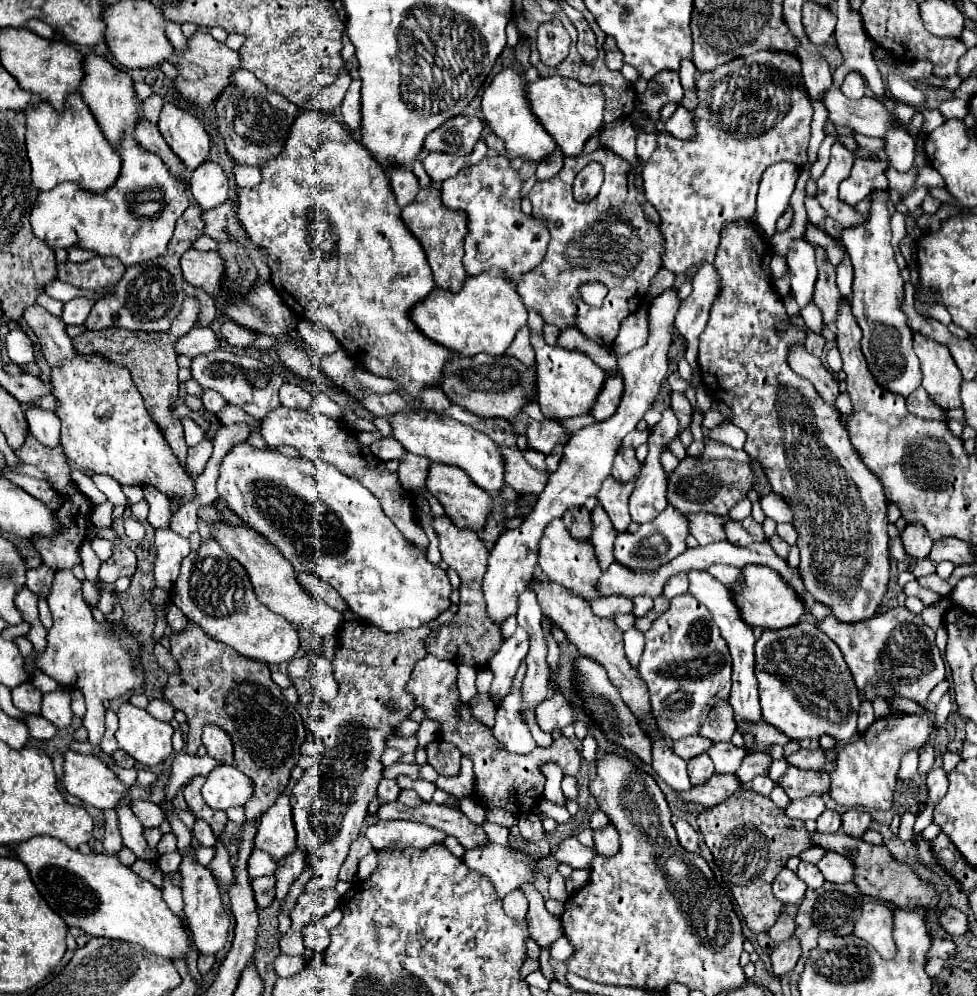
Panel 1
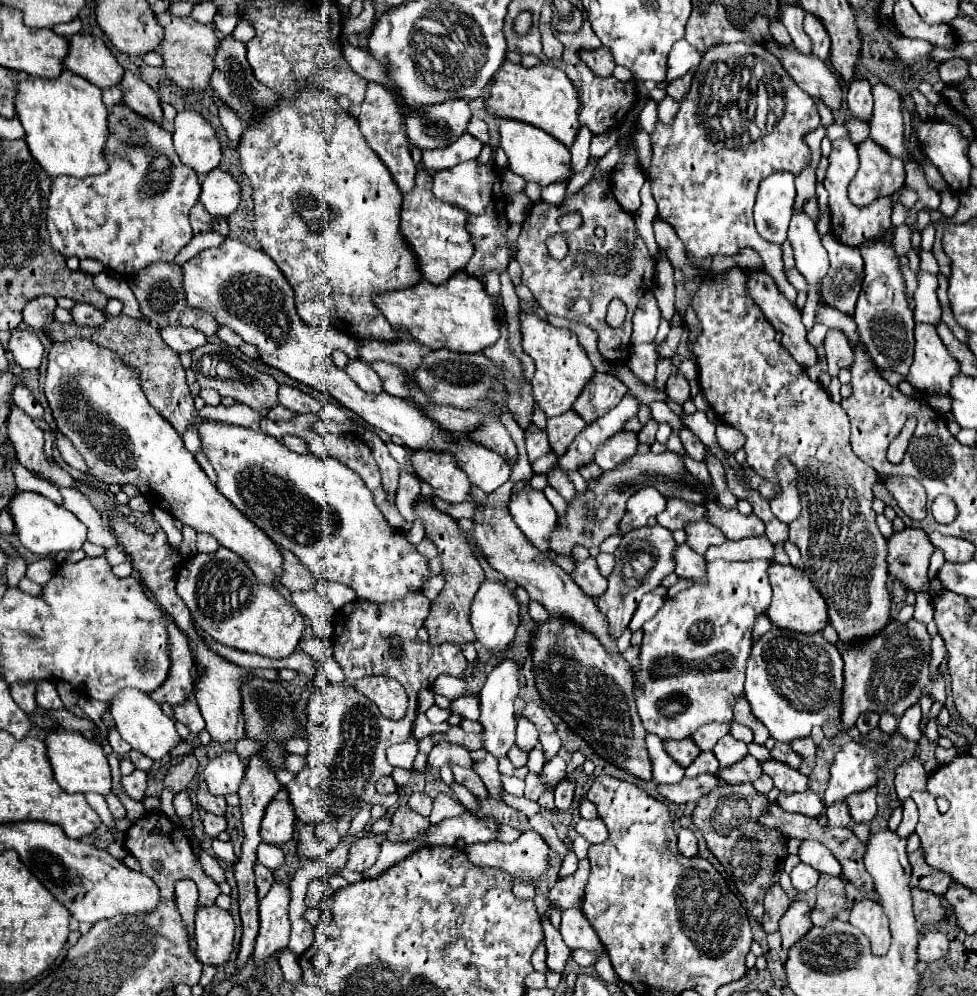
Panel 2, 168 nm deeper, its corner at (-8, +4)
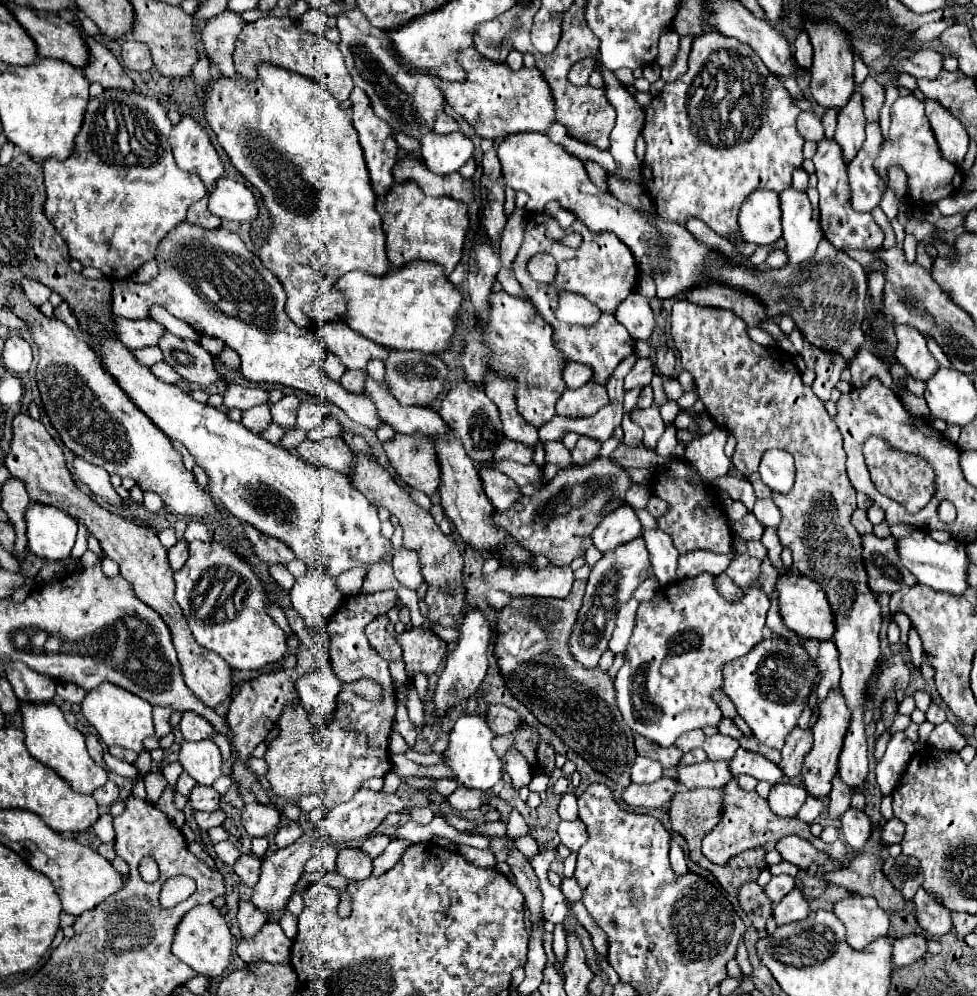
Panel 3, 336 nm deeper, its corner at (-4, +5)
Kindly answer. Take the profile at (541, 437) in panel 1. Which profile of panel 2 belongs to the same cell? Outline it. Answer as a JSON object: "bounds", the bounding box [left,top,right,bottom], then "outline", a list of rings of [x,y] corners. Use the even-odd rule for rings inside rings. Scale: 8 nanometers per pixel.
{"bounds":[526,425,550,461],"outline":[[[534,425],[526,427],[526,449],[528,449],[528,459],[536,461],[538,457],[546,455],[550,451],[548,445],[548,435],[544,435],[544,431],[536,429]]]}

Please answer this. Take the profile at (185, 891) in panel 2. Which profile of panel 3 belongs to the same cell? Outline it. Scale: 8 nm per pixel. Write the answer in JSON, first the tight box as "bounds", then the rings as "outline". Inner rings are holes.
{"bounds":[160,876,196,906],"outline":[[[188,876],[168,878],[168,882],[164,882],[164,886],[162,886],[160,904],[162,904],[162,906],[178,906],[178,904],[184,902],[194,890],[196,890],[196,884],[194,884]]]}

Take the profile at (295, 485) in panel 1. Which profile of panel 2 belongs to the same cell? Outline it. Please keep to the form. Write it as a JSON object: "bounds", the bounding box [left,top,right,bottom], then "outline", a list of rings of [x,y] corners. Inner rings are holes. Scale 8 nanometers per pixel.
{"bounds":[192,417,432,603],"outline":[[[200,417],[194,419],[192,427],[200,435],[202,453],[216,471],[218,491],[278,547],[292,551],[318,581],[338,581],[342,585],[350,583],[358,599],[390,603],[392,599],[404,599],[408,593],[422,591],[424,581],[432,577],[428,573],[426,559],[406,541],[404,535],[400,535],[400,531],[388,525],[362,479],[338,459],[318,459],[312,453],[294,453],[284,443],[258,429]]]}

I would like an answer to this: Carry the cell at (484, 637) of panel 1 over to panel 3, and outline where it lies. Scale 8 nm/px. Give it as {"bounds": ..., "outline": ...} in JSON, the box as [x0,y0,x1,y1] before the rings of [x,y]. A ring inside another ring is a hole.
{"bounds":[352,454,466,626],"outline":[[[356,454],[356,476],[352,484],[370,500],[374,506],[384,506],[390,510],[390,514],[398,516],[400,526],[404,530],[404,546],[410,550],[416,550],[420,554],[420,564],[422,564],[422,574],[428,582],[428,590],[424,601],[428,606],[428,620],[432,624],[442,624],[442,626],[454,626],[458,618],[464,612],[466,604],[466,590],[462,588],[464,576],[464,558],[460,552],[460,546],[446,536],[440,526],[434,522],[432,514],[418,504],[410,500],[410,496],[402,490],[402,486],[376,462],[372,462],[364,454]]]}

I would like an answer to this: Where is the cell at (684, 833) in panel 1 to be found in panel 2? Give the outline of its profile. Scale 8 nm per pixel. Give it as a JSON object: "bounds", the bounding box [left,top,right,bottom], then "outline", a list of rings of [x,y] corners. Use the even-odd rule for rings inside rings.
{"bounds":[678,829,698,857],"outline":[[[678,829],[678,851],[684,857],[696,857],[698,853],[698,845],[696,845],[696,837],[690,829]]]}

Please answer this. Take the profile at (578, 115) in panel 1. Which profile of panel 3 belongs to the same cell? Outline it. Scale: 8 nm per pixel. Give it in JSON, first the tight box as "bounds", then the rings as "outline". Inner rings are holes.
{"bounds":[442,46,556,140],"outline":[[[474,46],[460,52],[460,62],[468,72],[464,84],[442,82],[442,92],[446,102],[476,128],[480,138],[500,140],[514,132],[546,132],[556,122],[552,90],[544,82],[538,68],[512,70],[506,62],[492,62],[480,56]]]}

